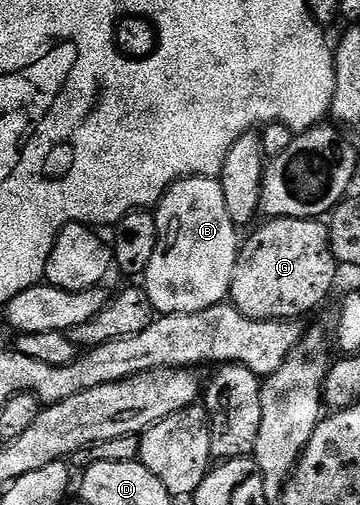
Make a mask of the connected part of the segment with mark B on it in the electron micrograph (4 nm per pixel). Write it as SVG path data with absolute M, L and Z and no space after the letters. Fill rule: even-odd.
M184 177L155 206L158 247L142 274L142 287L157 314L193 313L221 304L232 292L242 233L230 219L226 195L214 177Z

